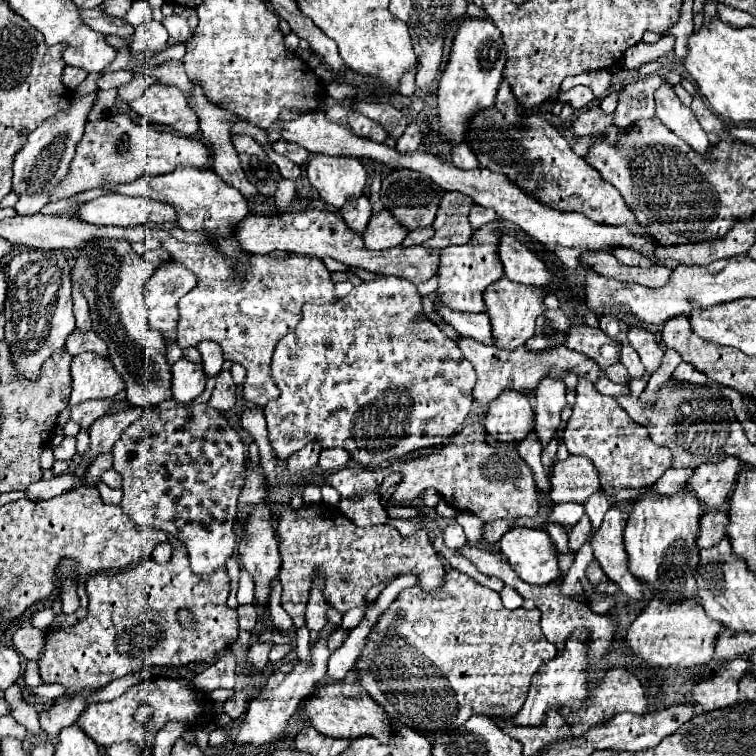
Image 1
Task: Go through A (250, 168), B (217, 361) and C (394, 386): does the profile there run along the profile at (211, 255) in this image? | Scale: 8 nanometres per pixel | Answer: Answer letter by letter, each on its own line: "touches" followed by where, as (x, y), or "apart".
A: apart
B: touches (216, 343)
C: touches (286, 336)

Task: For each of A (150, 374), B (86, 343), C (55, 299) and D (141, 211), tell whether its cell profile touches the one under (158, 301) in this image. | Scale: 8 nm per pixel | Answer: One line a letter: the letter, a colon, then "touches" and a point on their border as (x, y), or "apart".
A: touches (149, 312)
B: apart
C: apart
D: apart

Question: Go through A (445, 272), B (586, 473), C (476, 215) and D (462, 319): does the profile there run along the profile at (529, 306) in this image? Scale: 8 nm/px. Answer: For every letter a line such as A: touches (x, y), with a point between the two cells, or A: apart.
A: touches (484, 291)
B: apart
C: apart
D: touches (490, 326)

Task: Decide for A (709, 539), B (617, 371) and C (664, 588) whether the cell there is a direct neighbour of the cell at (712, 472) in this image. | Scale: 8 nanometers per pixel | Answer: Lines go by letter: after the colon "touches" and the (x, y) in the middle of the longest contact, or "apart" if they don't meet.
A: touches (714, 508)
B: apart
C: touches (695, 496)

